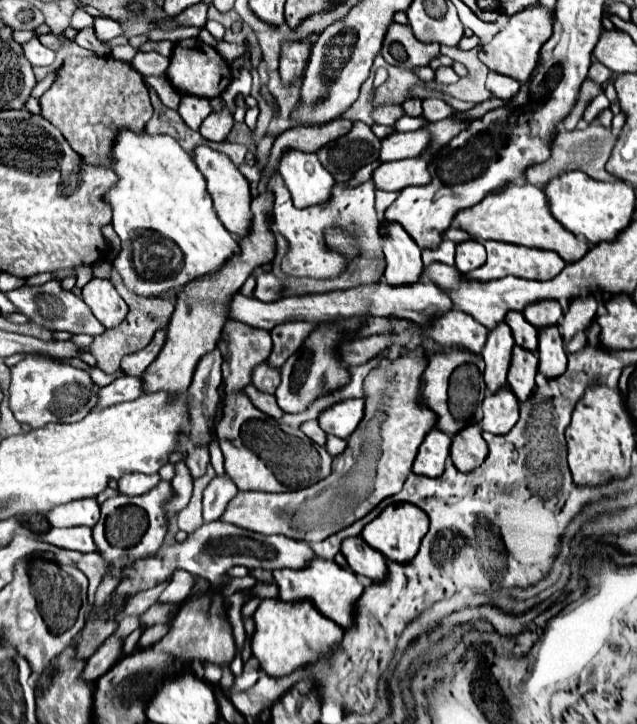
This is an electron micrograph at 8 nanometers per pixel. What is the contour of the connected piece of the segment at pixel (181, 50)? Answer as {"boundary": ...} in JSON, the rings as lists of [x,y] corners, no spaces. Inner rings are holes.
{"boundary":[[[184,39],[174,45],[170,67],[166,69],[166,77],[172,83],[172,87],[180,93],[212,99],[212,97],[220,97],[222,91],[230,85],[232,71],[230,65],[220,57],[220,53],[214,47],[204,45],[200,39]]]}

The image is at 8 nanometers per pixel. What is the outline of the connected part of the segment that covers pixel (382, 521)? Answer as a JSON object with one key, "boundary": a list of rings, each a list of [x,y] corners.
{"boundary":[[[388,505],[374,521],[370,521],[364,531],[362,531],[362,539],[376,551],[380,551],[388,561],[396,561],[396,563],[410,563],[414,559],[414,555],[418,553],[420,541],[428,531],[428,517],[426,513],[422,513],[422,509],[414,507],[414,505]]]}

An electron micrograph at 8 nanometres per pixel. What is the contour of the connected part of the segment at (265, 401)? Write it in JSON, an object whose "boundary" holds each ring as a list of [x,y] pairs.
{"boundary":[[[250,385],[250,389],[246,389],[246,393],[248,393],[250,401],[252,401],[260,411],[264,411],[266,415],[270,415],[270,417],[274,417],[274,419],[282,419],[284,411],[278,407],[274,395],[262,393],[262,391],[258,391],[254,385]]]}

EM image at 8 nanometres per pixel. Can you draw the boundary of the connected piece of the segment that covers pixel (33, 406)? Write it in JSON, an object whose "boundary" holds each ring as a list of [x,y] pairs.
{"boundary":[[[26,355],[12,369],[8,403],[16,421],[40,429],[48,423],[76,423],[96,407],[96,393],[92,391],[90,373],[68,363],[54,361],[44,355]]]}

